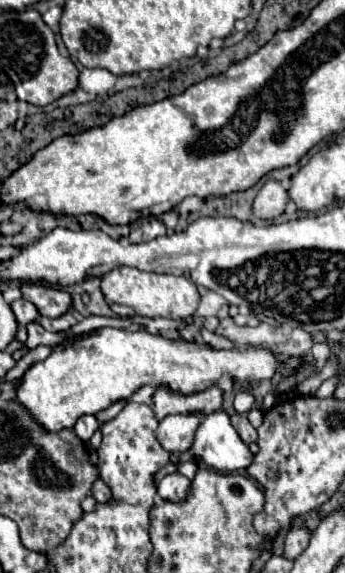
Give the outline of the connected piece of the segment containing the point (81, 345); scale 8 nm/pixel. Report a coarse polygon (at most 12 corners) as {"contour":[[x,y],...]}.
{"contour":[[146,330],[72,336],[16,400],[58,432],[144,384],[192,394],[224,374],[288,376],[268,348],[212,350]]}

